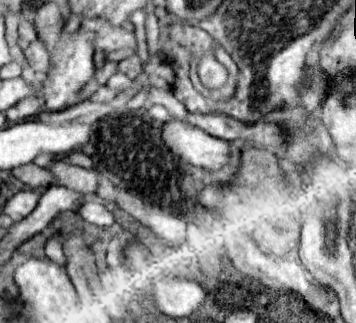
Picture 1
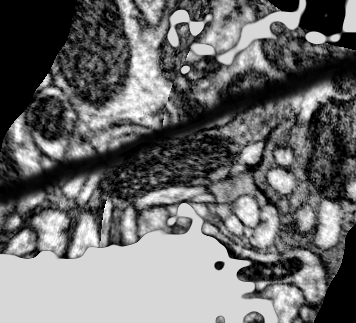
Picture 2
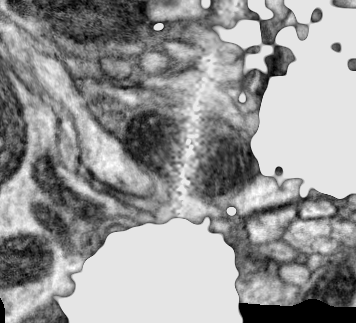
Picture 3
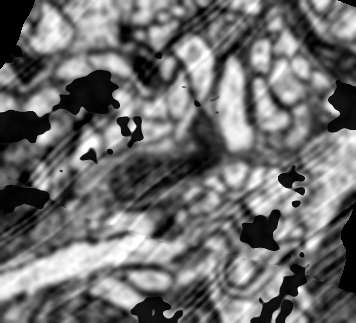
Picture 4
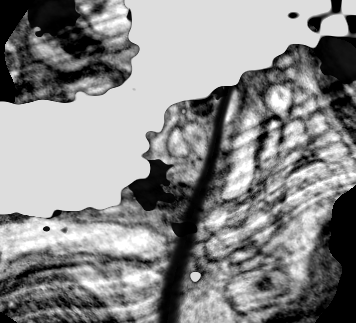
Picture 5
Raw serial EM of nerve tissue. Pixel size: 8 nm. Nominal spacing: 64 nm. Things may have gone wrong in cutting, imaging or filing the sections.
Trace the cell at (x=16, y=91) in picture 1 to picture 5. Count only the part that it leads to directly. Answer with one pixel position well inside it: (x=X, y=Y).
(x=293, y=139)

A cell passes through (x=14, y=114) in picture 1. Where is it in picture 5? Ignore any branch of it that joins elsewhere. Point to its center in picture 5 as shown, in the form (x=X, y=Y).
(x=279, y=101)

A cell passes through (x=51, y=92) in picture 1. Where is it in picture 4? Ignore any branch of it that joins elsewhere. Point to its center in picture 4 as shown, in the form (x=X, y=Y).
(x=269, y=116)

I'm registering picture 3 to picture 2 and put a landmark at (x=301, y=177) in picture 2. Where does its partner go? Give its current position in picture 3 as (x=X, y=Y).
(x=140, y=46)

